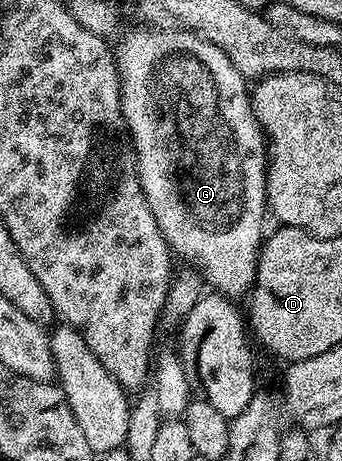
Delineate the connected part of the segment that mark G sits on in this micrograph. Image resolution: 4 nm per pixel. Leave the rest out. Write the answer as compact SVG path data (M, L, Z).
M187 28L176 29L134 29L119 45L116 45L118 63L118 89L122 92L122 118L126 124L129 144L132 146L134 167L138 170L138 182L144 191L144 199L156 219L156 227L160 227L162 237L175 254L178 253L187 261L187 266L196 270L198 277L211 290L217 291L231 299L245 298L253 289L258 276L258 251L262 248L264 232L262 220L268 217L266 204L266 163L267 150L264 148L264 134L258 126L254 109L250 106L251 90L247 78L232 65L232 60L213 43L191 32Z

